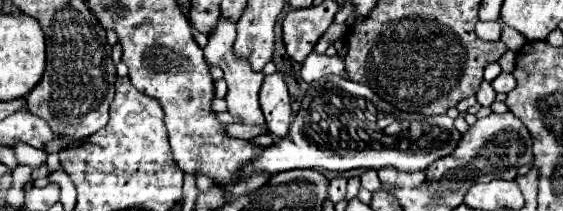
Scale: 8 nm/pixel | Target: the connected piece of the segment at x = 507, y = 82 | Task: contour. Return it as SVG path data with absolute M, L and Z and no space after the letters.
M500 73L494 81L492 81L492 87L498 91L498 93L510 93L514 87L516 87L516 79L512 73Z

